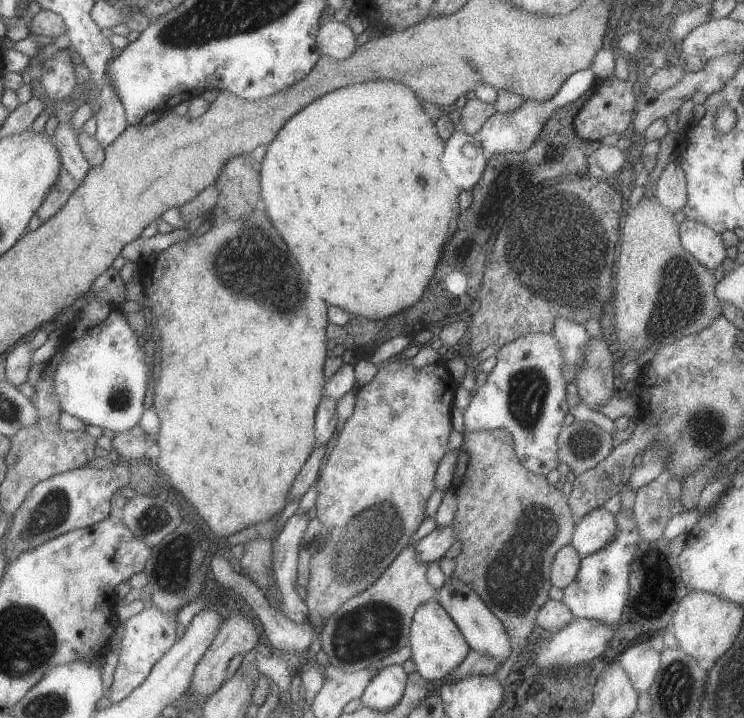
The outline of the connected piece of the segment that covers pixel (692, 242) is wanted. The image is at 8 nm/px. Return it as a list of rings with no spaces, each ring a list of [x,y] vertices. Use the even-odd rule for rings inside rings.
[[[682,222],[680,240],[682,240],[684,250],[692,254],[692,257],[708,268],[710,272],[714,273],[727,258],[727,248],[724,246],[721,234],[700,222]]]

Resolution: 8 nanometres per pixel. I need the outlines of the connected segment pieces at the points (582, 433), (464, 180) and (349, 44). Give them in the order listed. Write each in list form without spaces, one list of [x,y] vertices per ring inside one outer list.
[[[575,421],[564,426],[558,434],[558,458],[560,463],[567,464],[576,477],[593,470],[602,460],[613,452],[612,436],[592,422]]]
[[[454,132],[445,142],[441,161],[444,172],[462,190],[473,190],[480,182],[486,169],[488,155],[474,136],[464,132]]]
[[[331,17],[328,22],[320,26],[316,34],[316,44],[321,55],[345,60],[358,48],[356,37],[345,22],[337,22]]]

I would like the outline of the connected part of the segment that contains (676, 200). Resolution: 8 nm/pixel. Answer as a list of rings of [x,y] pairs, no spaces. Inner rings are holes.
[[[674,159],[657,178],[654,197],[668,210],[682,210],[688,202],[687,181],[682,166]]]

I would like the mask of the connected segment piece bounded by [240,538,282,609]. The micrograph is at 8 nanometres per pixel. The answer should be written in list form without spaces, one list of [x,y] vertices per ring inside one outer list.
[[[255,538],[242,544],[244,554],[240,566],[245,575],[250,576],[254,583],[264,592],[264,596],[272,606],[280,609],[280,594],[274,578],[273,542],[263,538]]]

